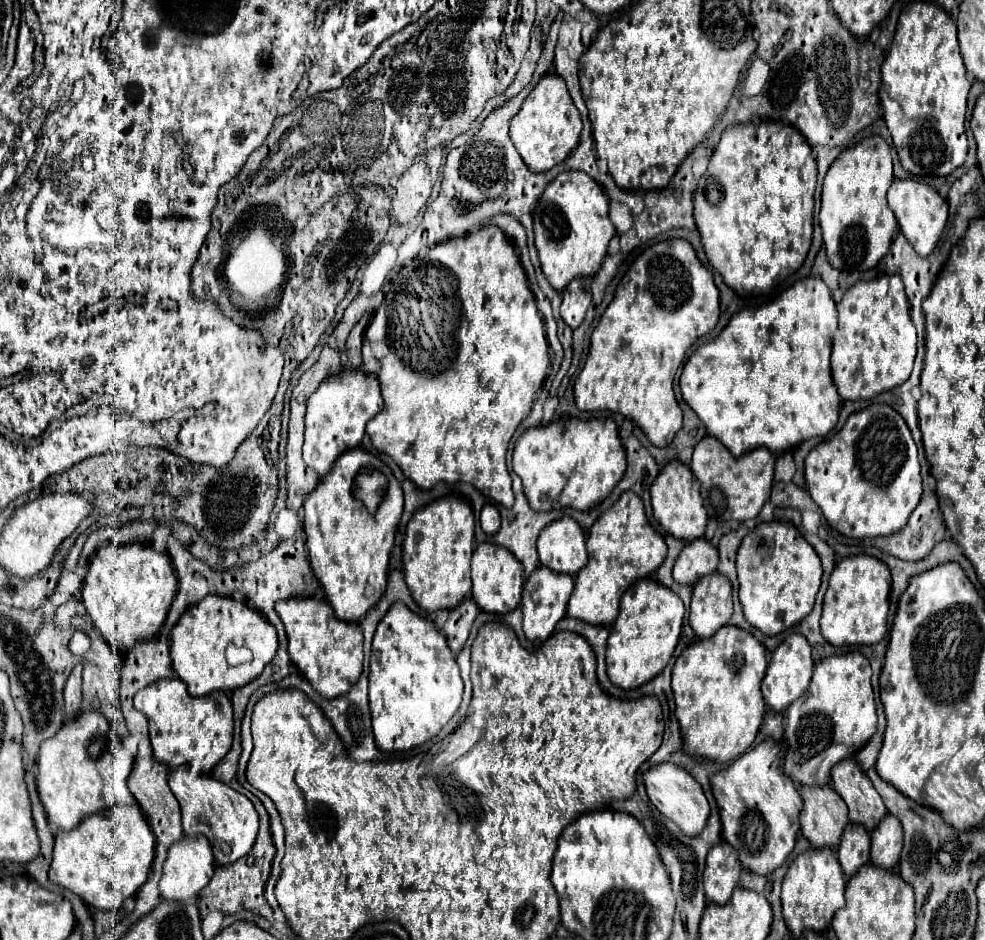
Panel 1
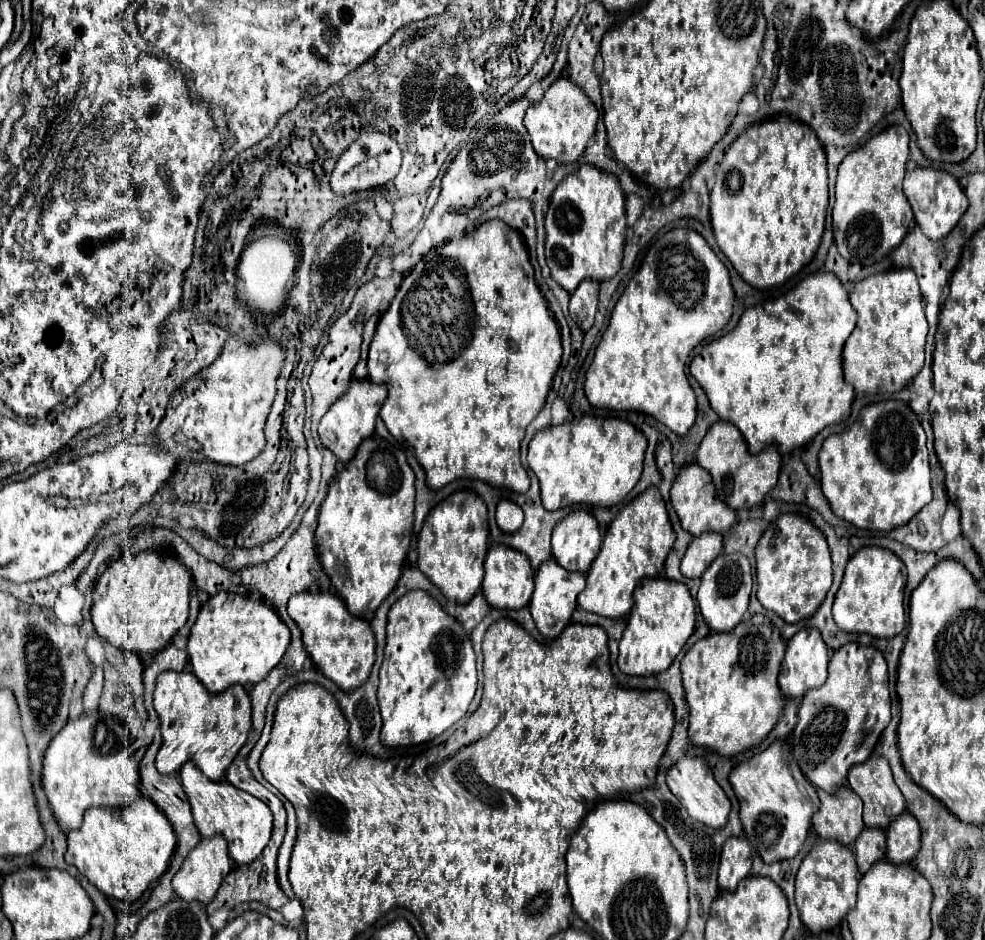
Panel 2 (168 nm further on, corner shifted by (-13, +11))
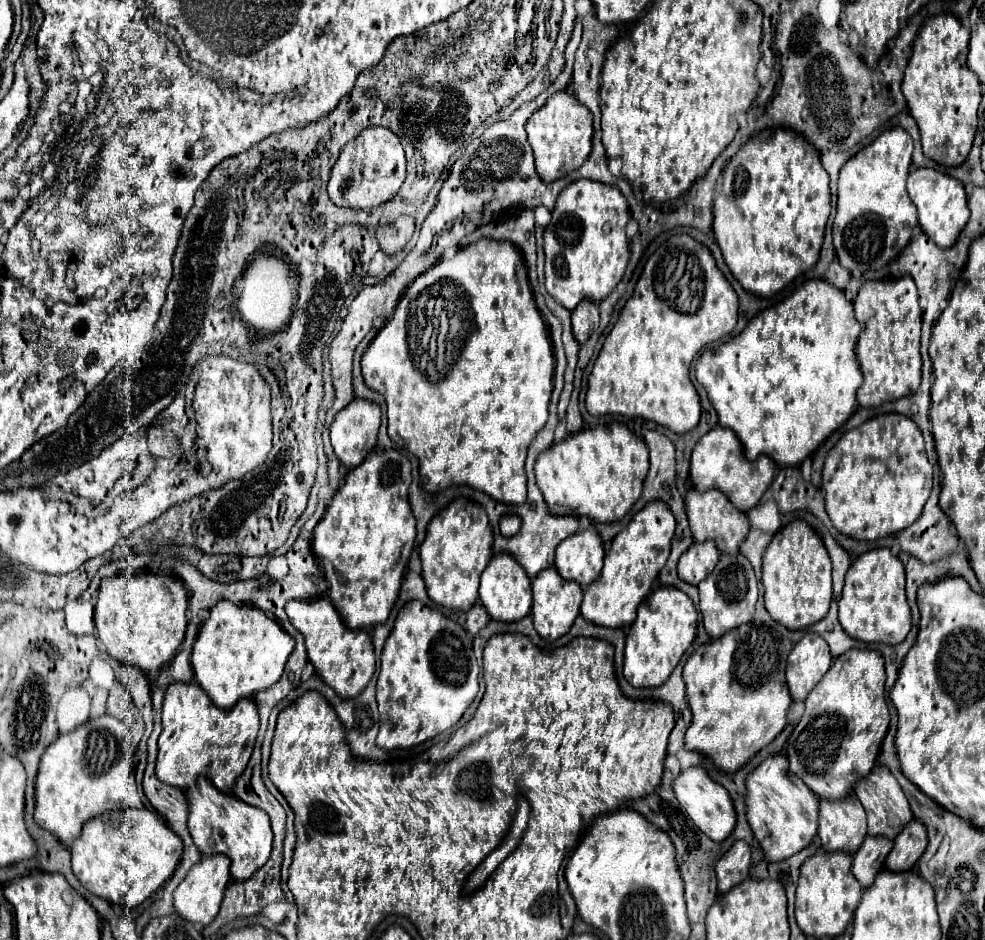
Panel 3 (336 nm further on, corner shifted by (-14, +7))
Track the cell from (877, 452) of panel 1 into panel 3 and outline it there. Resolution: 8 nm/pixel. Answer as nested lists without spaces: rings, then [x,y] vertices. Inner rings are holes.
[[[884,414],[846,432],[828,452],[822,472],[822,488],[826,496],[826,512],[836,530],[854,540],[886,538],[908,528],[920,516],[932,492],[932,464],[924,452],[924,438],[916,424],[902,414]]]

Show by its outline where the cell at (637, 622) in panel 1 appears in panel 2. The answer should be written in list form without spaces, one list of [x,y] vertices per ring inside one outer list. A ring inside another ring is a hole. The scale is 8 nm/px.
[[[647,578],[635,588],[635,606],[631,608],[627,628],[619,642],[621,672],[633,676],[651,676],[667,670],[683,650],[695,630],[695,602],[685,584],[667,578]]]

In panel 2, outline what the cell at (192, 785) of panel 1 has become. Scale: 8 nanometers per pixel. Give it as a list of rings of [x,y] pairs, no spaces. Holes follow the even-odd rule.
[[[191,762],[183,764],[183,768],[179,770],[179,778],[181,778],[181,786],[183,786],[183,790],[191,802],[195,826],[197,826],[201,836],[209,838],[215,834],[223,834],[227,838],[227,844],[229,844],[229,856],[237,864],[249,864],[251,860],[255,860],[263,852],[263,848],[269,842],[271,822],[273,822],[271,810],[267,808],[265,802],[235,788],[227,780],[219,780],[219,782],[209,780]]]

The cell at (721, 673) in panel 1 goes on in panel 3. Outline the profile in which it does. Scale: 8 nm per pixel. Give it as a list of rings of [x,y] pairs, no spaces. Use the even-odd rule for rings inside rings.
[[[742,624],[740,628],[716,638],[712,642],[702,644],[684,666],[684,682],[688,704],[694,714],[692,726],[686,732],[686,748],[708,756],[714,766],[722,772],[734,774],[740,770],[754,754],[758,754],[764,746],[768,746],[786,726],[786,714],[792,704],[792,696],[788,692],[784,680],[788,646],[782,636],[766,624]]]

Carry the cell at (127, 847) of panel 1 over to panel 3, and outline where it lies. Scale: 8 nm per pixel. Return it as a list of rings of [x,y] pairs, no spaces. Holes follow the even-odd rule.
[[[140,808],[88,820],[70,852],[72,870],[88,892],[110,904],[136,908],[172,876],[182,856],[182,840],[154,810]]]

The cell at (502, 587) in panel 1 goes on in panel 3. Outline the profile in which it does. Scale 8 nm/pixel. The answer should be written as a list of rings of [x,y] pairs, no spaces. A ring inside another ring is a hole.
[[[496,554],[496,556],[492,556],[486,570],[482,572],[480,600],[482,600],[486,612],[490,614],[492,620],[518,622],[518,620],[522,620],[524,616],[530,614],[530,604],[532,604],[530,578],[524,572],[524,568],[520,568],[520,564],[516,564],[516,560],[512,560],[512,556]]]

